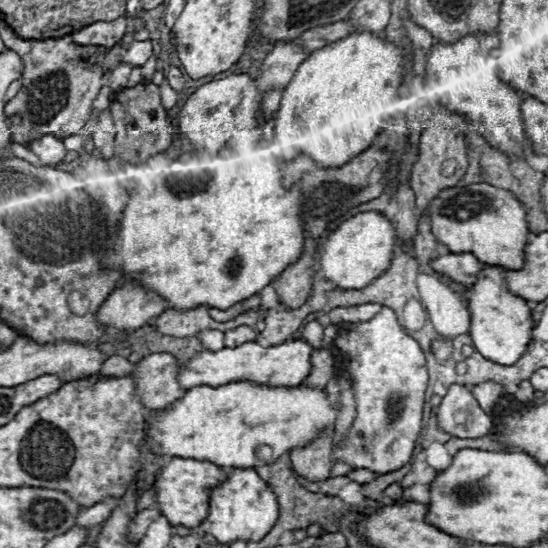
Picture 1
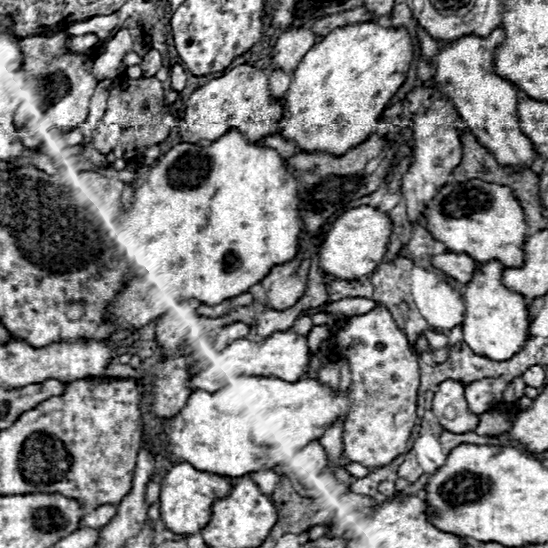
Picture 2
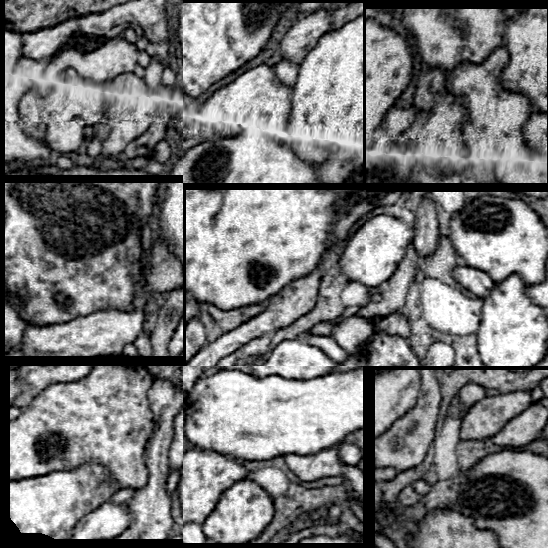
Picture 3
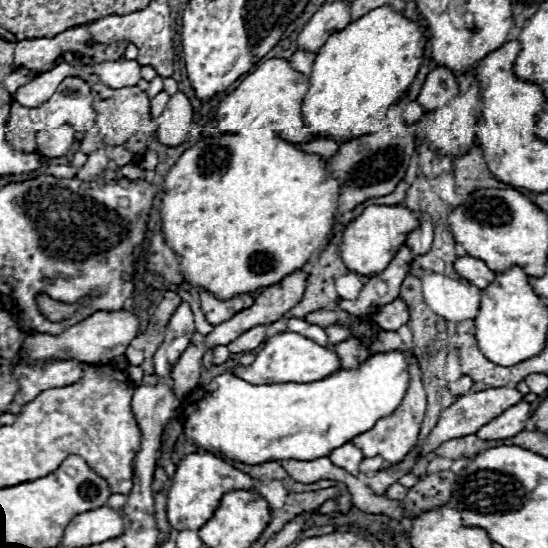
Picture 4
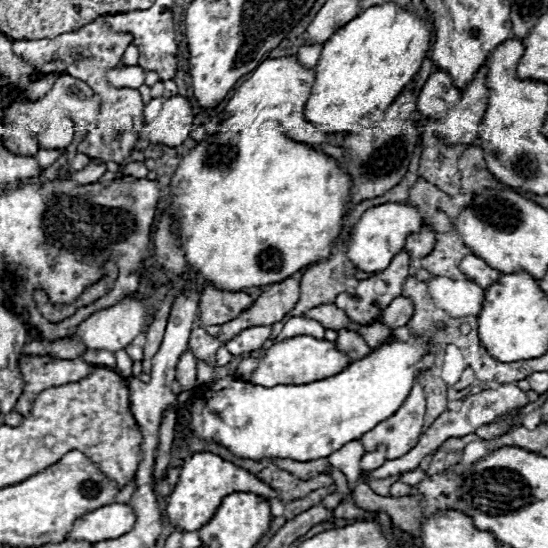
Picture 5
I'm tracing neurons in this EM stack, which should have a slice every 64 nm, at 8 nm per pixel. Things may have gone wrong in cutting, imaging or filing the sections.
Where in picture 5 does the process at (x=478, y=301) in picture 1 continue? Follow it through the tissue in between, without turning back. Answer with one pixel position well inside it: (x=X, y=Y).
(x=518, y=322)

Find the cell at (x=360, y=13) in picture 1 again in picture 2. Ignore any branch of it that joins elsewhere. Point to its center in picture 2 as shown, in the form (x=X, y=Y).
(x=380, y=0)

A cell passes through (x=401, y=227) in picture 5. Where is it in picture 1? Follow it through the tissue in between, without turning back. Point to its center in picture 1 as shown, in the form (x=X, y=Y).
(x=359, y=250)

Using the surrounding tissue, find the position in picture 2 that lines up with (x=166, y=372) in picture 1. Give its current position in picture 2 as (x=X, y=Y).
(x=165, y=379)

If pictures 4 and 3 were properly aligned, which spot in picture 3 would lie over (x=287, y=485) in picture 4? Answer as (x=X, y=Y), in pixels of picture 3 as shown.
(x=290, y=480)

